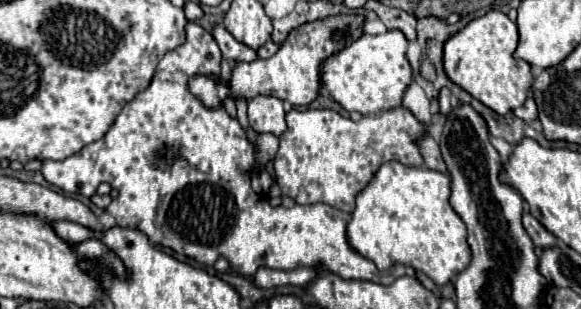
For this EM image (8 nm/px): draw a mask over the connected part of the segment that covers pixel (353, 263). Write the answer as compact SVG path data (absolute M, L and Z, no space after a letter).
M188 23L184 45L162 57L150 85L122 107L102 139L86 145L64 161L42 161L40 171L46 181L66 193L82 193L86 197L92 197L100 183L110 183L118 189L118 197L112 199L106 211L116 217L120 227L138 229L152 243L172 251L182 251L202 265L214 265L218 257L226 257L232 269L244 277L252 277L262 265L282 271L324 265L342 279L364 279L380 285L390 285L396 277L402 277L402 273L416 279L416 271L408 265L396 263L386 271L378 271L372 261L358 255L346 239L346 223L350 221L348 213L324 203L294 205L292 209L270 207L266 197L258 197L252 191L252 173L264 169L274 159L278 137L270 133L258 135L258 143L250 145L244 129L226 113L226 109L206 109L186 87L186 81L192 75L218 75L220 59L222 55L214 37L198 23Z

